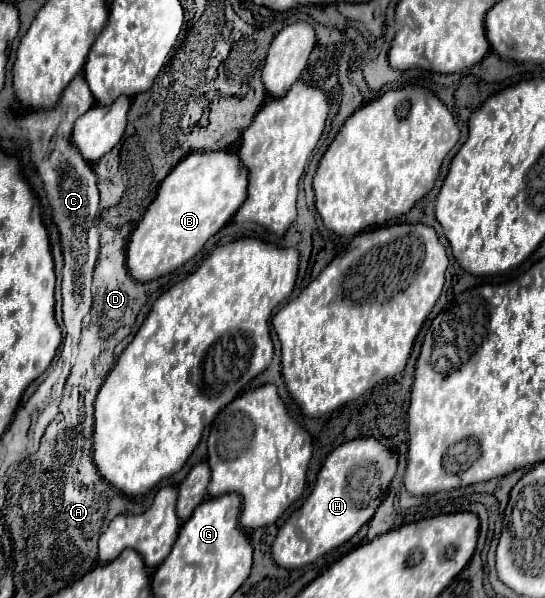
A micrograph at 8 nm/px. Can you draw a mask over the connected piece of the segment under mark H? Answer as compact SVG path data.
M373 437L353 439L331 451L303 507L291 513L273 541L273 559L287 569L305 567L349 541L375 513L397 471L397 455Z

